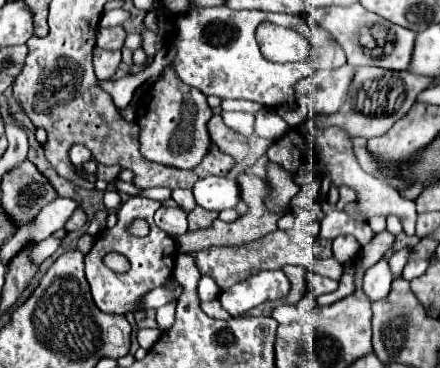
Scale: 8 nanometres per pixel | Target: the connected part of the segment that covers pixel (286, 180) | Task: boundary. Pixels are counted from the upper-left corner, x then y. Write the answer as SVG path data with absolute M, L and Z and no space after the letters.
M269 163L267 167L267 181L271 185L271 193L267 193L267 197L263 199L265 207L271 209L271 213L285 215L289 211L291 199L299 192L300 187L288 171L283 171L275 163Z

